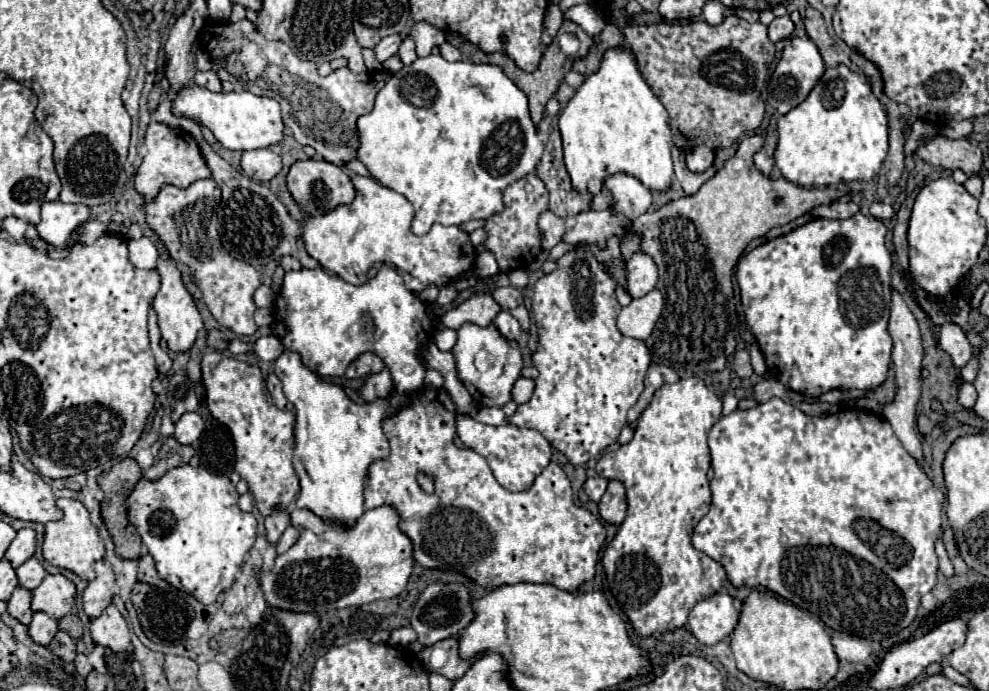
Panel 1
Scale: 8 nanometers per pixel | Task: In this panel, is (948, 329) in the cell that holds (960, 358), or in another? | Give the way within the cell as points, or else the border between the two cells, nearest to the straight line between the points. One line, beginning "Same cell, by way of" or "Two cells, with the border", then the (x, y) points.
Same cell, by way of (958, 358)

